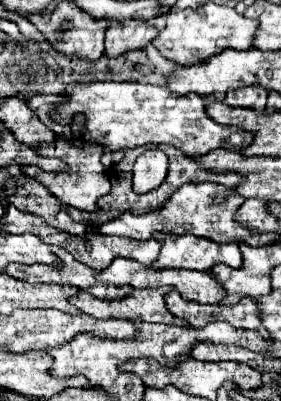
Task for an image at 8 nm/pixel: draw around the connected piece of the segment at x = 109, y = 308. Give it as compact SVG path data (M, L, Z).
M161 286L153 290L135 290L123 300L99 300L87 292L79 292L71 298L71 302L81 308L85 314L95 316L99 320L107 318L123 318L123 320L141 320L141 322L163 322L173 326L187 326L185 320L179 320L167 310L165 294L171 292L171 286Z

